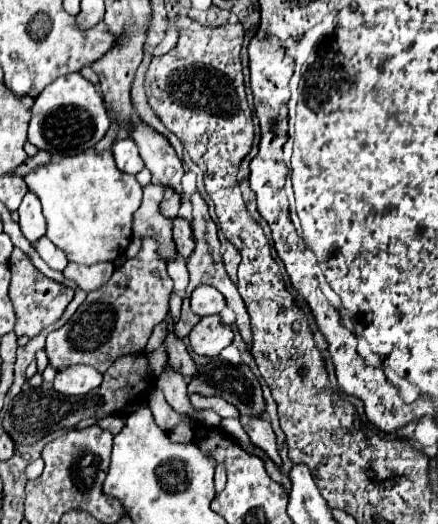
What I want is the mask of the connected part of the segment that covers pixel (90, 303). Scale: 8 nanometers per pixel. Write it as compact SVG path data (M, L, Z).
M145 237L141 241L143 241L141 251L133 259L127 259L103 287L87 293L87 299L81 303L75 315L61 329L47 335L45 351L49 363L55 369L65 369L75 363L85 363L95 367L99 373L105 373L113 365L113 361L119 359L121 355L141 355L141 351L145 351L153 327L167 317L169 297L173 293L173 281L167 275L165 261L157 255L157 241L153 237Z

